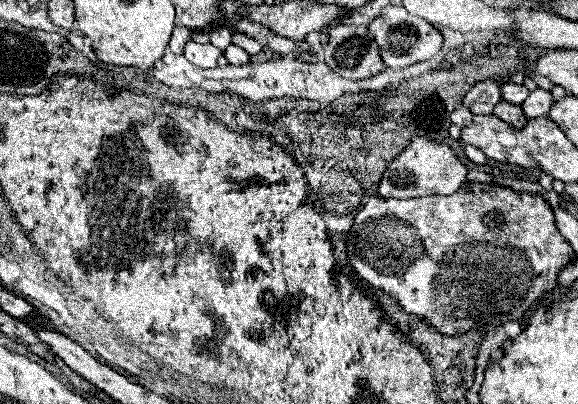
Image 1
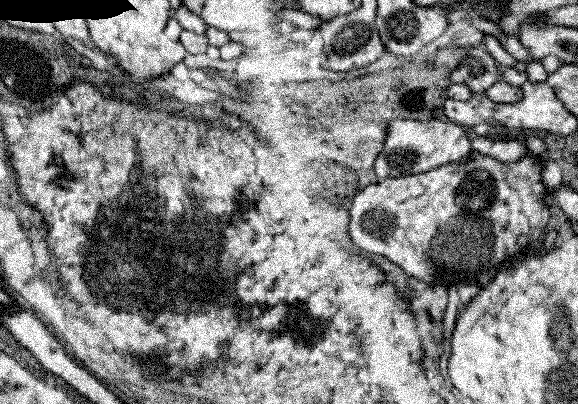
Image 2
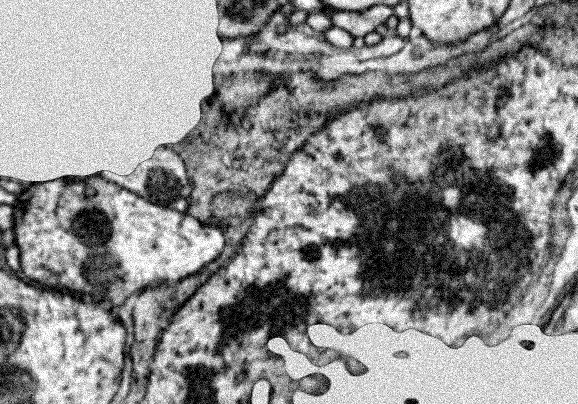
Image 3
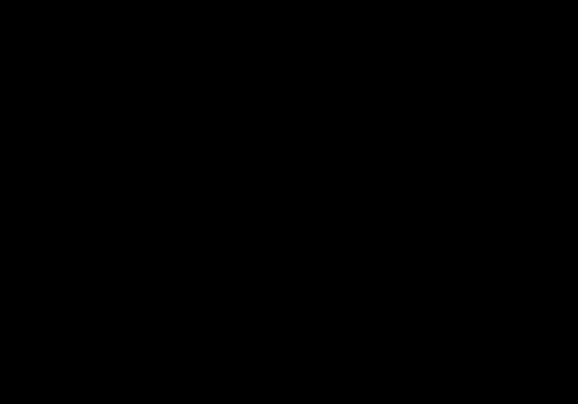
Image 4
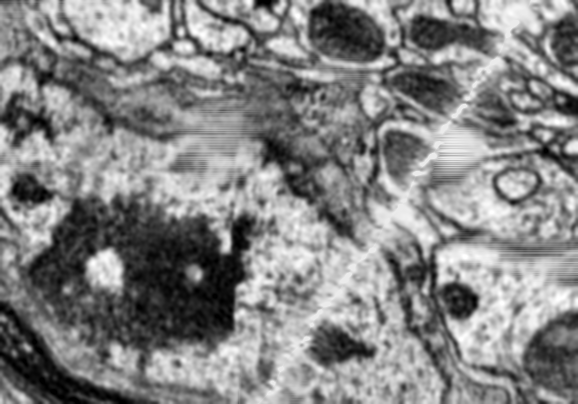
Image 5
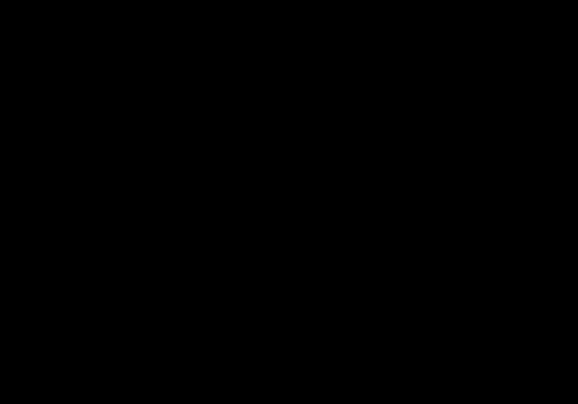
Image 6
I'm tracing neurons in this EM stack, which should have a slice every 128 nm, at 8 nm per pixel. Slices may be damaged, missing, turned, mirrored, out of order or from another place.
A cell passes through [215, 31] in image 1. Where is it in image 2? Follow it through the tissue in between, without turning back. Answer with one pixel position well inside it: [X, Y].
[217, 38]

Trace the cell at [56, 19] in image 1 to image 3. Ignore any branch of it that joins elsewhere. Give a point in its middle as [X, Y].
[523, 0]

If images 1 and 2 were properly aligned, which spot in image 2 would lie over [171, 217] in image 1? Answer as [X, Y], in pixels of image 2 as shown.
[188, 252]

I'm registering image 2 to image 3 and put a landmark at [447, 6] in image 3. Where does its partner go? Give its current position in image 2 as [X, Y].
[150, 33]

